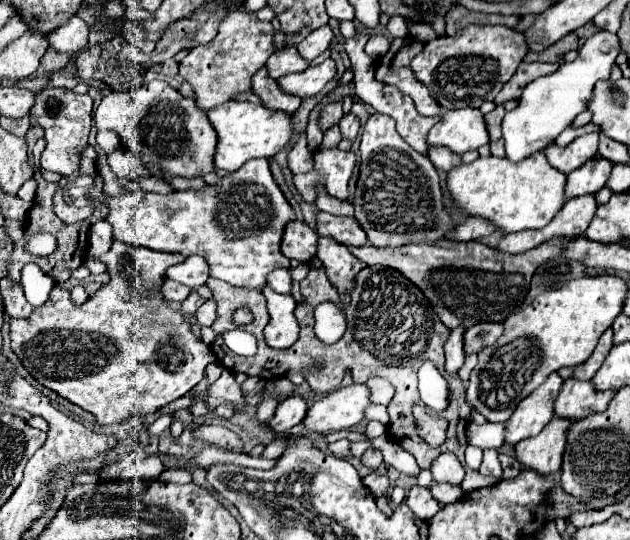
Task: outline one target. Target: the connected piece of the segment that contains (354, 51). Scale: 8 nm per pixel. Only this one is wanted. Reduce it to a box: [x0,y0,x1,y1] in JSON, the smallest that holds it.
[344,30,440,154]

